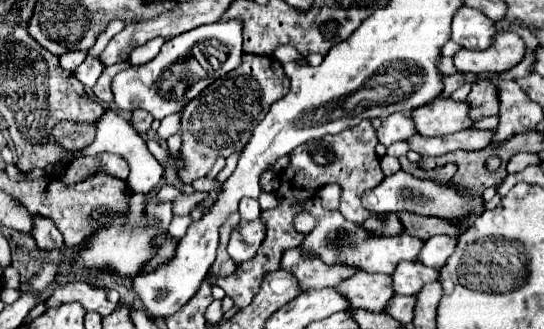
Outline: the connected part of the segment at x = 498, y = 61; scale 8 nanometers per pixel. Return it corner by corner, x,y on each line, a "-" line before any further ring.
501,32
491,50
467,50
461,48
455,56
455,68
459,72
475,72
475,74
483,74
483,72
493,72
493,74
501,74
511,70
513,66
517,66
523,56
527,52
525,40
517,34
517,32

